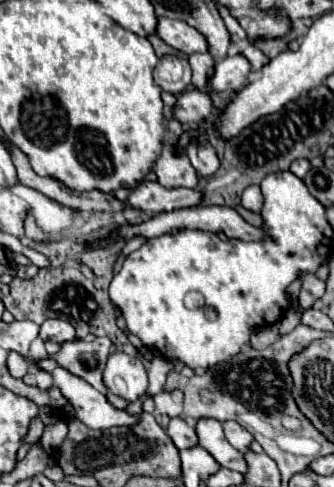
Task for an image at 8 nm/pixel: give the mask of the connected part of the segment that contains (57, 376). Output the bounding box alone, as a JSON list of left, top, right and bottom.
[37,359,139,429]

